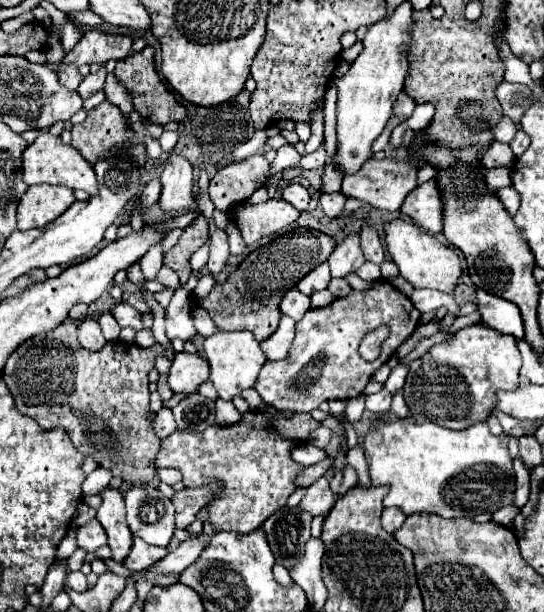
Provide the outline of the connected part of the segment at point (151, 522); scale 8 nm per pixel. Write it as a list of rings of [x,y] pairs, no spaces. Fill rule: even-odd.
[[[141,484],[125,492],[127,524],[131,532],[151,546],[169,546],[175,530],[175,508],[157,488]]]

